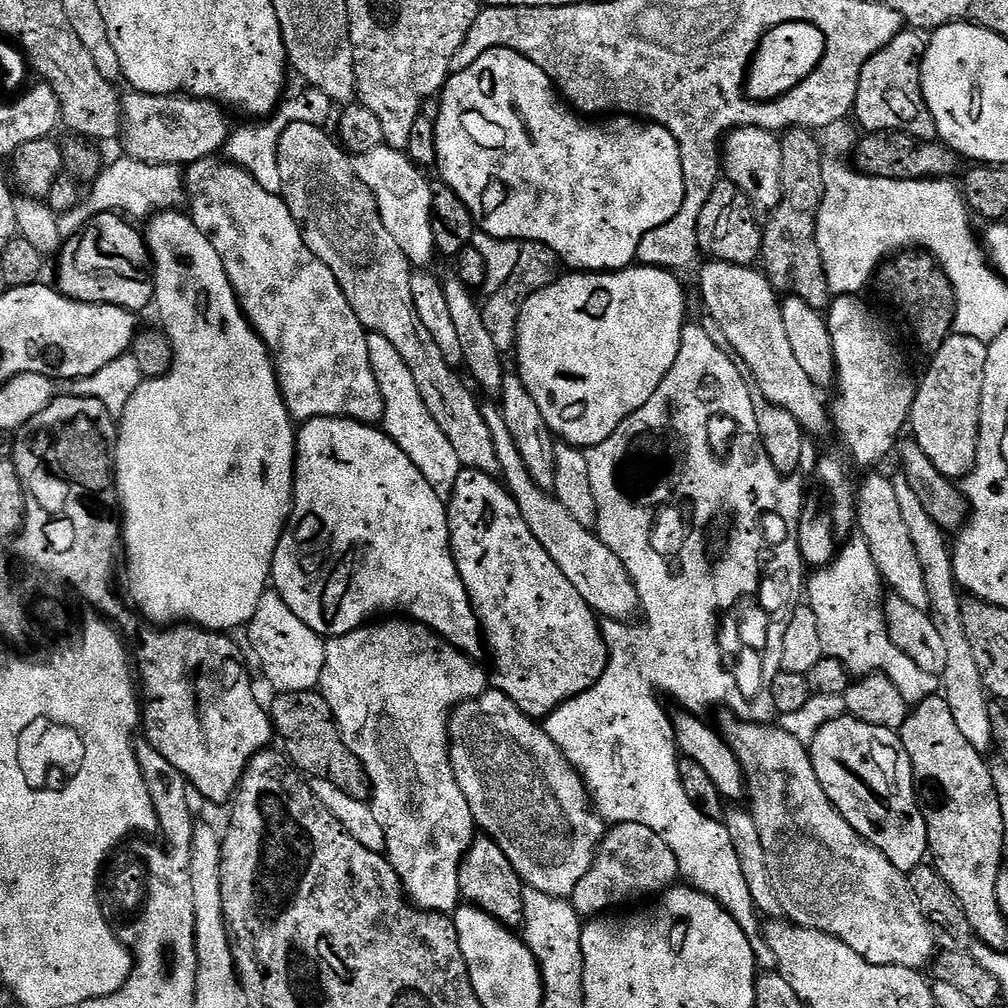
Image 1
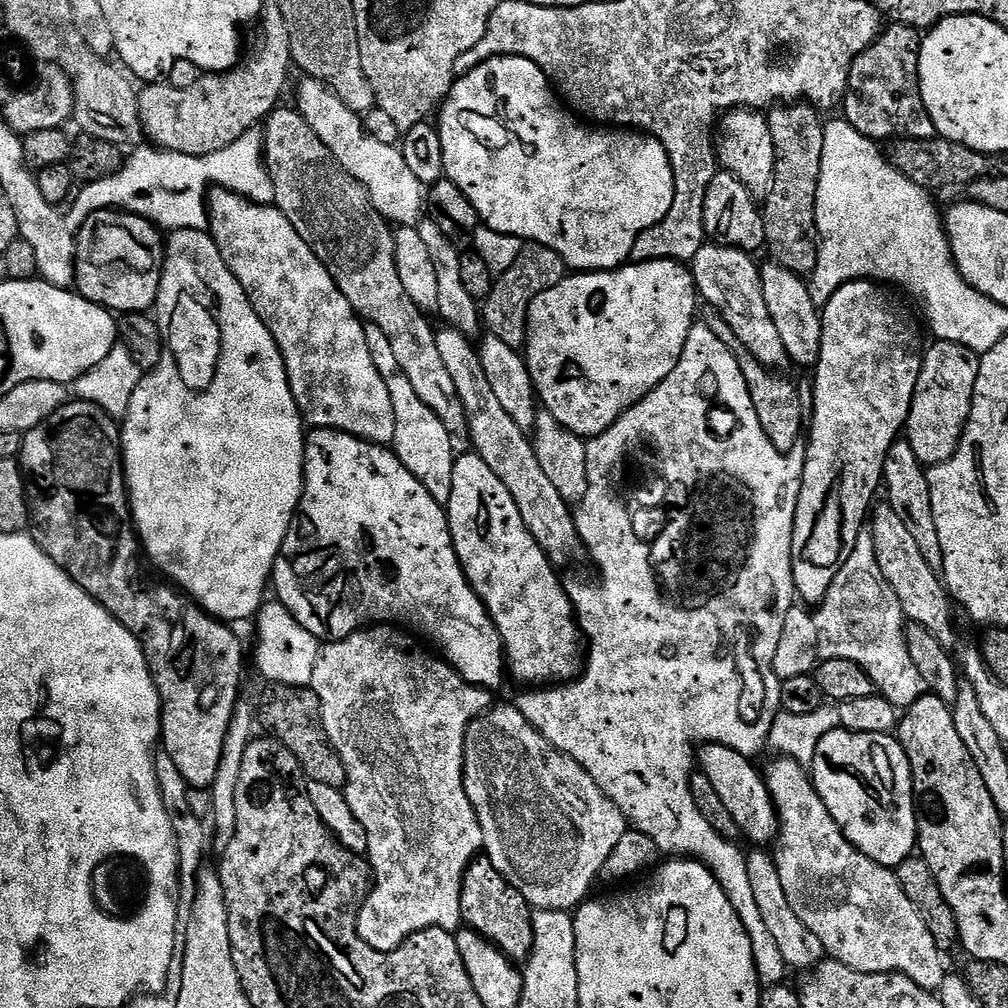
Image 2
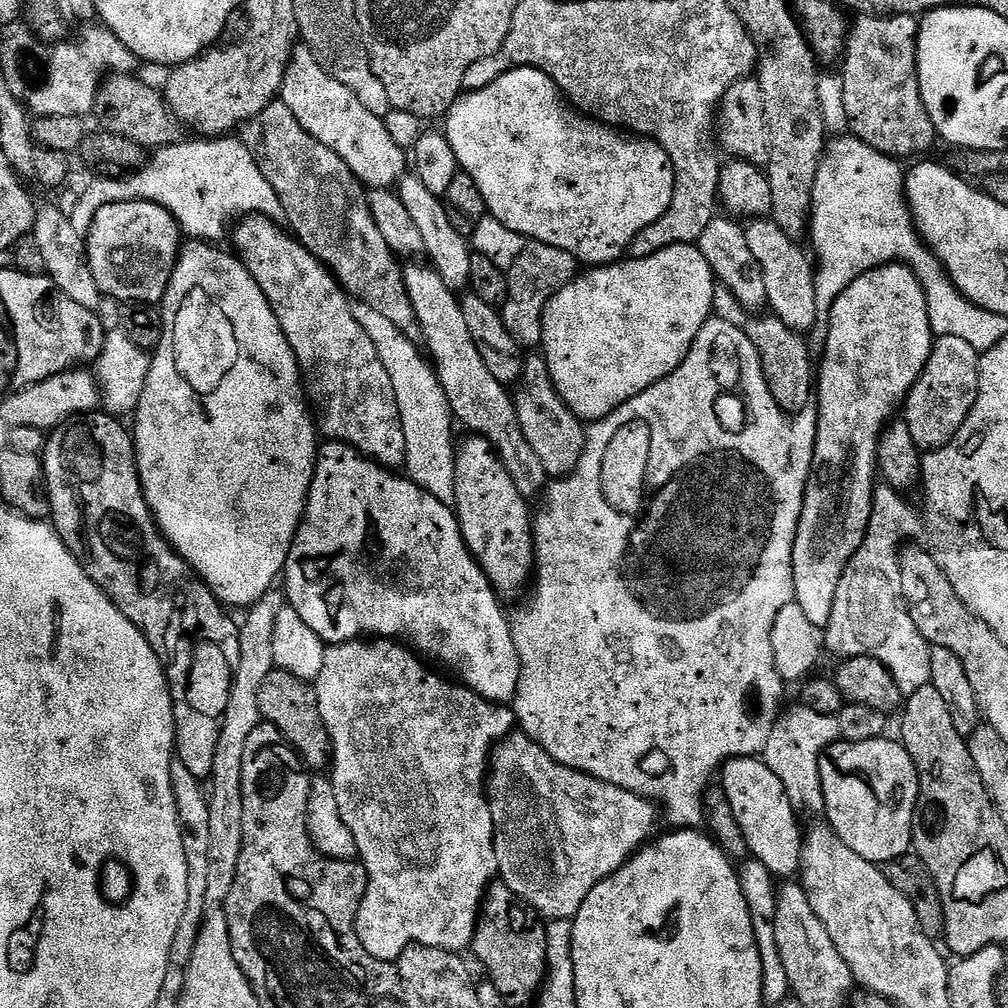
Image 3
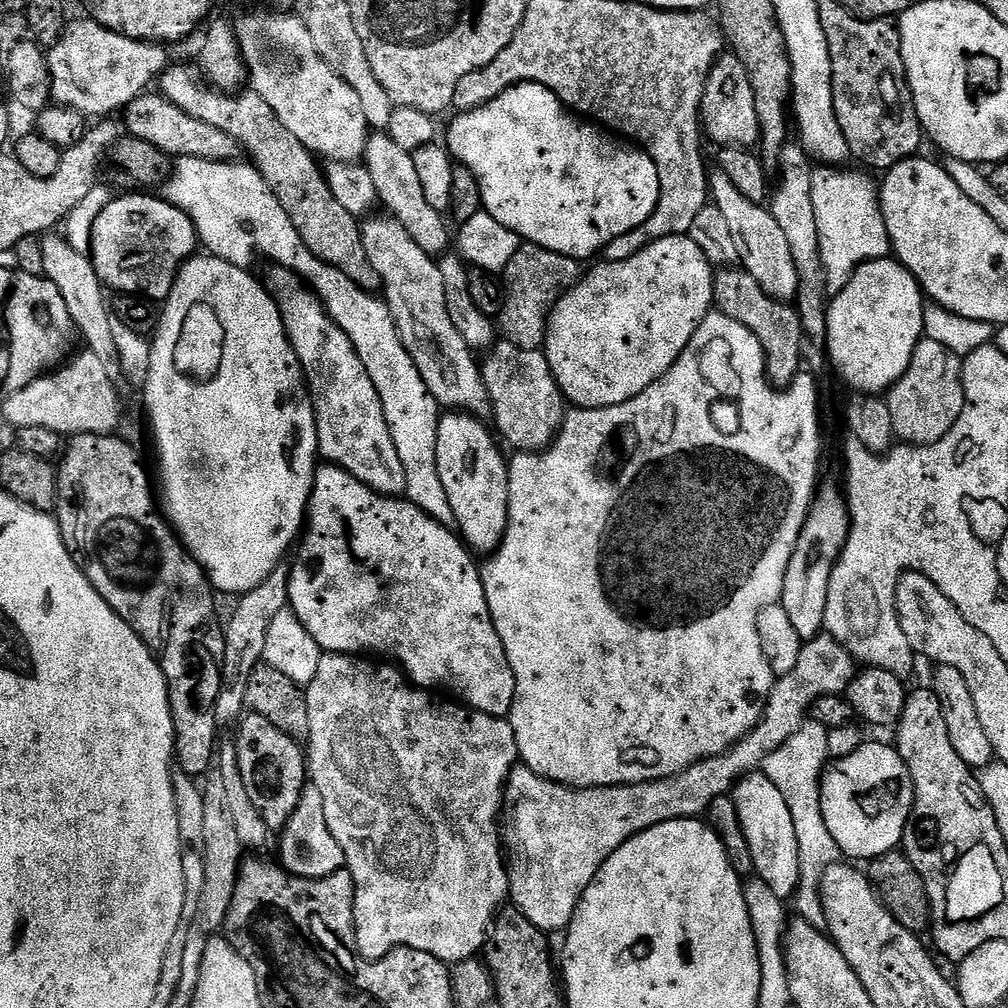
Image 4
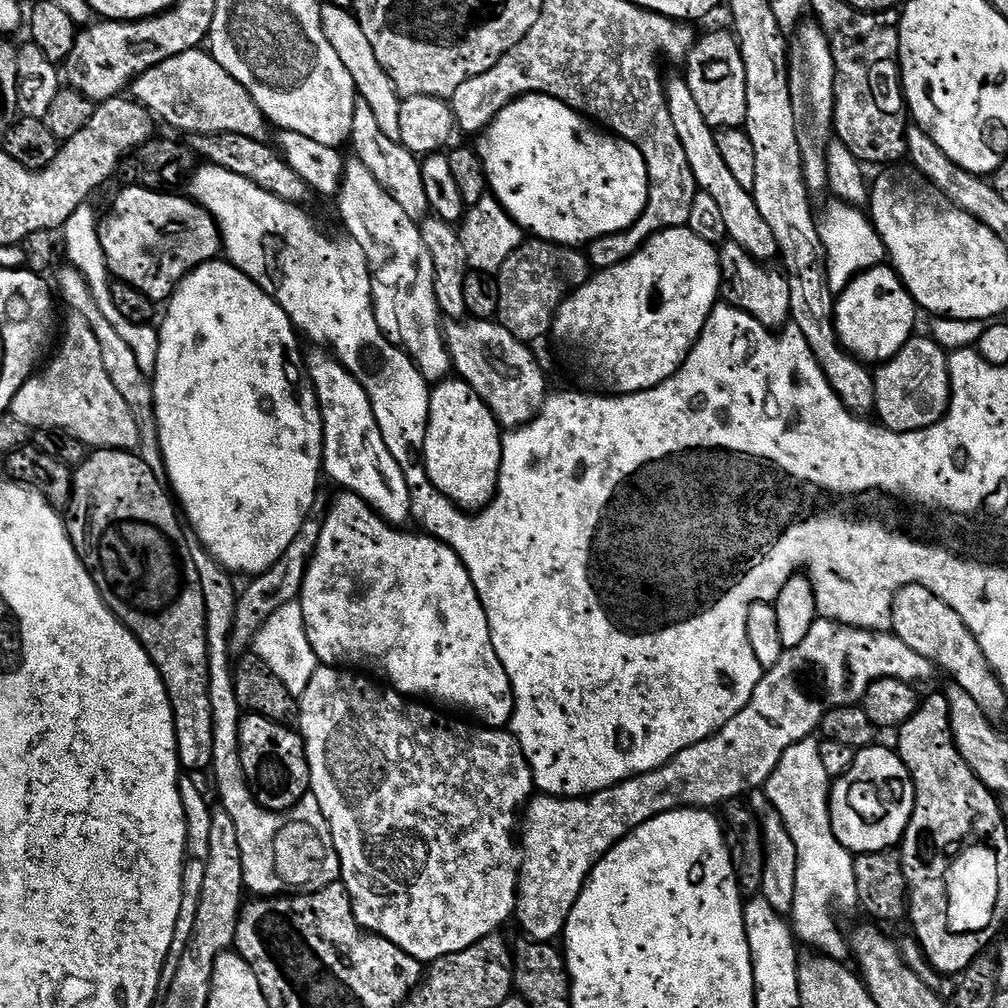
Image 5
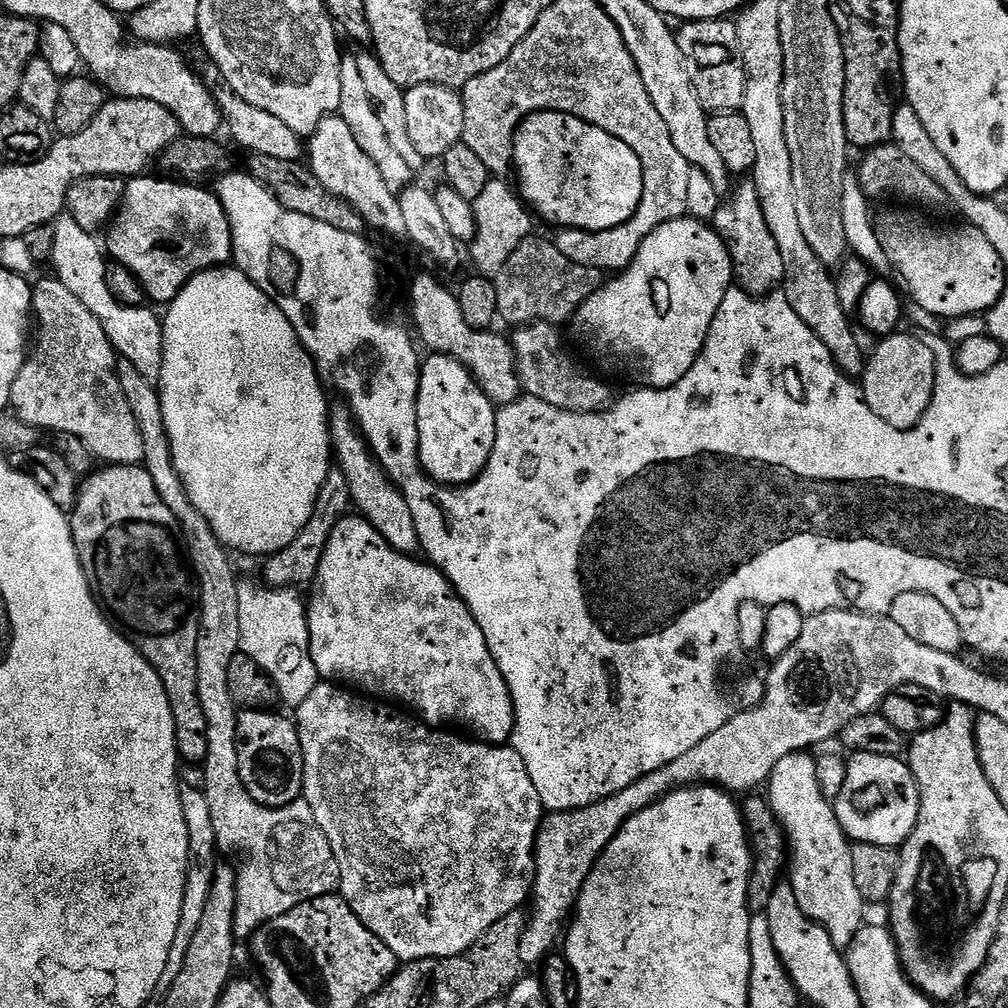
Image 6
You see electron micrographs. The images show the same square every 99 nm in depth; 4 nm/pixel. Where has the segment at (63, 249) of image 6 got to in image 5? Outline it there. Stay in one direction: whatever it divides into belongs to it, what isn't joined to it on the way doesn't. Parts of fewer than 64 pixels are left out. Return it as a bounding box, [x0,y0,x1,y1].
[62,203,160,374]

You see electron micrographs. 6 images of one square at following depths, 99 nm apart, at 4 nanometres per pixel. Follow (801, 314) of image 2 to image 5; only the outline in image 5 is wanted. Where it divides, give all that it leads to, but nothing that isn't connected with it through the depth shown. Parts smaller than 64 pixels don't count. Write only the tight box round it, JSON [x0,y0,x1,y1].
[666,79,780,261]

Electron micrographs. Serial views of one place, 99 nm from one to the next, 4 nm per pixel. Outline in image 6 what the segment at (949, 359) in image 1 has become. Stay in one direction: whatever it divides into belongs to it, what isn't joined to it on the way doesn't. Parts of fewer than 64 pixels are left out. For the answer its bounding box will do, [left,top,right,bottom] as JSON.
[862,330,936,432]

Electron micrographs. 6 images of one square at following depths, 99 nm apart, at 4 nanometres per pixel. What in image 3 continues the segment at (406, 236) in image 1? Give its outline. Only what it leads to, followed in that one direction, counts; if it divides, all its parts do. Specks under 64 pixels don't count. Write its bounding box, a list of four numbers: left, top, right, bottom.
[279,66,405,190]

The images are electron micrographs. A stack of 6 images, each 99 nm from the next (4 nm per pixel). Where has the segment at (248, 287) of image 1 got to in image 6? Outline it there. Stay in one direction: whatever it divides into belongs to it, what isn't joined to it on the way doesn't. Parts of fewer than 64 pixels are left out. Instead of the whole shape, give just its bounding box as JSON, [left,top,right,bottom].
[328,403,421,556]

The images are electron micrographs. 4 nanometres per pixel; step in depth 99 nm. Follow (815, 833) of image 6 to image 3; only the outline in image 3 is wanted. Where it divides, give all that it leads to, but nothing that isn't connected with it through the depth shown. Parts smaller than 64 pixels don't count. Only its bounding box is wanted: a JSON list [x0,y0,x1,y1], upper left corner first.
[762,706,840,810]

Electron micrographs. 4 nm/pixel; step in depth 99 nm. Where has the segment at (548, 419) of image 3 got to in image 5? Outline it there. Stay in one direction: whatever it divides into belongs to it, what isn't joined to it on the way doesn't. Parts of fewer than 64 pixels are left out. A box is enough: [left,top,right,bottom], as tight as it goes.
[444,318,550,430]

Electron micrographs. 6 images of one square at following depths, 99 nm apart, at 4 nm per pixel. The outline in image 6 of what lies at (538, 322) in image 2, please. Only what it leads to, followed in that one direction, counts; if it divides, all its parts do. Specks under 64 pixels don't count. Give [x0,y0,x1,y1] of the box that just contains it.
[570,218,734,389]

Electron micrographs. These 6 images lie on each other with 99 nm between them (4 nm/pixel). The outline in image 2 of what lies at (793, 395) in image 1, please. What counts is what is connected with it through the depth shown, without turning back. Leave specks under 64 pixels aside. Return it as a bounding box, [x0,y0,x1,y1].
[690,242,790,370]

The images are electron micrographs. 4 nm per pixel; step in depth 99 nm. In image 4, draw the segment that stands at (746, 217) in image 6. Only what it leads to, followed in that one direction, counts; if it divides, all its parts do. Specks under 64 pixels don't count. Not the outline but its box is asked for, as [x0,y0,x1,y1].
[712,266,806,390]

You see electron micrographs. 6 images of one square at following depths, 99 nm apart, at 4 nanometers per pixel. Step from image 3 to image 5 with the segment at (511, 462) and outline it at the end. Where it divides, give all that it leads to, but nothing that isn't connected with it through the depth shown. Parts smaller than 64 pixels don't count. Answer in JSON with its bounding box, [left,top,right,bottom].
[338,158,453,386]

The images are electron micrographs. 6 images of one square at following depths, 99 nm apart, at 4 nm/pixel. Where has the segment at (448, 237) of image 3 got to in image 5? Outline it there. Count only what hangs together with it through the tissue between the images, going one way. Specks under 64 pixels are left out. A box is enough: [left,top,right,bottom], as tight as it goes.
[350,99,429,222]

